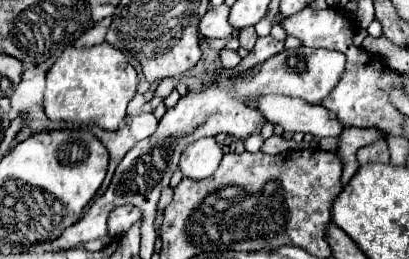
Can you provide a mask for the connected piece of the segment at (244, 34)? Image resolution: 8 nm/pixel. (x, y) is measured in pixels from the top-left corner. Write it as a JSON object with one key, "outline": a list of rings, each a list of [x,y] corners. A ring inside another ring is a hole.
{"outline":[[[250,26],[245,28],[245,30],[241,30],[239,32],[239,42],[241,42],[241,46],[245,48],[245,50],[253,50],[253,46],[255,46],[255,42],[257,42],[257,33],[254,26]]]}

